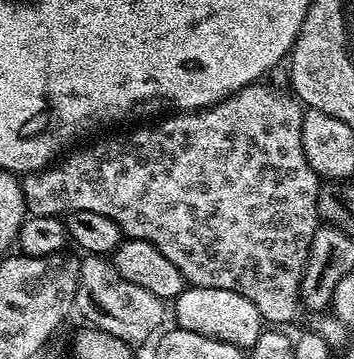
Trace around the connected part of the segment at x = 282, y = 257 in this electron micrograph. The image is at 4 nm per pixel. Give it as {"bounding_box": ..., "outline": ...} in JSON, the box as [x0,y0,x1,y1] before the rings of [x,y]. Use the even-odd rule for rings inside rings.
{"bounding_box":[22,82,321,326],"outline":[[[264,82],[248,84],[242,90],[238,90],[233,96],[227,96],[225,100],[219,100],[216,104],[211,104],[208,108],[198,108],[195,110],[180,110],[175,114],[177,116],[168,116],[165,120],[160,120],[157,124],[152,124],[149,128],[136,128],[133,132],[124,132],[121,136],[112,136],[109,140],[100,140],[97,144],[92,144],[89,148],[80,148],[77,152],[69,154],[65,160],[57,159],[51,166],[44,168],[41,171],[27,173],[23,177],[22,183],[24,186],[24,207],[28,216],[55,216],[63,217],[70,212],[78,210],[94,210],[94,214],[106,214],[106,218],[110,218],[114,222],[118,222],[121,233],[127,239],[141,240],[142,242],[150,242],[150,246],[154,246],[158,250],[162,250],[165,258],[170,258],[170,262],[174,262],[174,266],[178,266],[178,270],[183,274],[185,281],[193,288],[209,288],[210,290],[234,290],[234,294],[242,294],[242,298],[250,298],[250,302],[254,302],[254,306],[258,306],[258,314],[260,317],[272,326],[284,326],[284,323],[292,316],[292,311],[297,310],[300,304],[300,279],[303,276],[303,271],[306,270],[308,250],[311,246],[311,240],[318,227],[318,194],[320,193],[321,177],[316,175],[314,169],[310,166],[310,162],[306,162],[306,150],[302,150],[302,122],[304,121],[305,109],[302,107],[295,95],[287,94],[283,96],[280,92],[275,92],[272,88],[267,88]]]}

